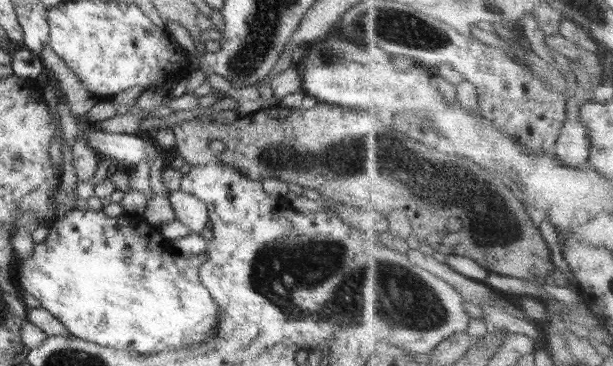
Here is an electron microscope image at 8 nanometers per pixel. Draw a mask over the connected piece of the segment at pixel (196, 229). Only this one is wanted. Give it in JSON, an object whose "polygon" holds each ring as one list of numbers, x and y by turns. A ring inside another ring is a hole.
{"polygon":[[182,190,171,191,169,199,177,219,187,225,192,233,201,233,209,222,206,205,198,197]]}

